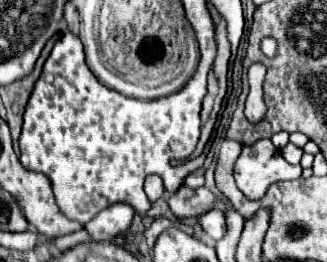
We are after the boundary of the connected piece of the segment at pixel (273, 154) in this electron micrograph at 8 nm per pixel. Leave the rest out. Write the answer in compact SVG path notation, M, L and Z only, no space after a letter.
M260 139L254 145L244 145L240 157L234 163L236 187L248 199L262 199L272 183L298 179L300 175L302 167L286 163L270 139Z

